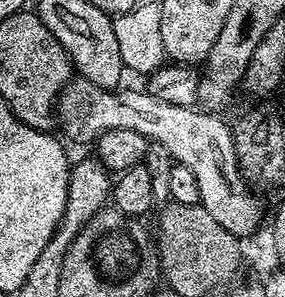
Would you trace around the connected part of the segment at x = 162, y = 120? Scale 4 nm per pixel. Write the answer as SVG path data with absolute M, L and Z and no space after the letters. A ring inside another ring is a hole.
M82 77L72 78L71 82L60 93L57 104L57 127L58 130L63 130L64 136L62 135L62 138L68 144L87 143L87 145L91 145L94 144L100 135L105 134L106 131L131 129L136 133L143 134L147 140L165 145L174 162L185 165L193 172L193 177L197 177L199 203L206 211L224 229L229 229L229 233L240 237L253 234L258 229L259 222L263 219L263 207L259 204L258 197L255 196L258 194L252 190L247 180L244 179L239 171L239 162L237 161L237 153L235 152L235 137L229 123L227 125L223 117L220 117L218 114L201 111L195 107L165 105L165 101L157 101L145 89L139 89L139 91L123 90L106 91L97 85L93 85L93 81L89 81L88 79Z

